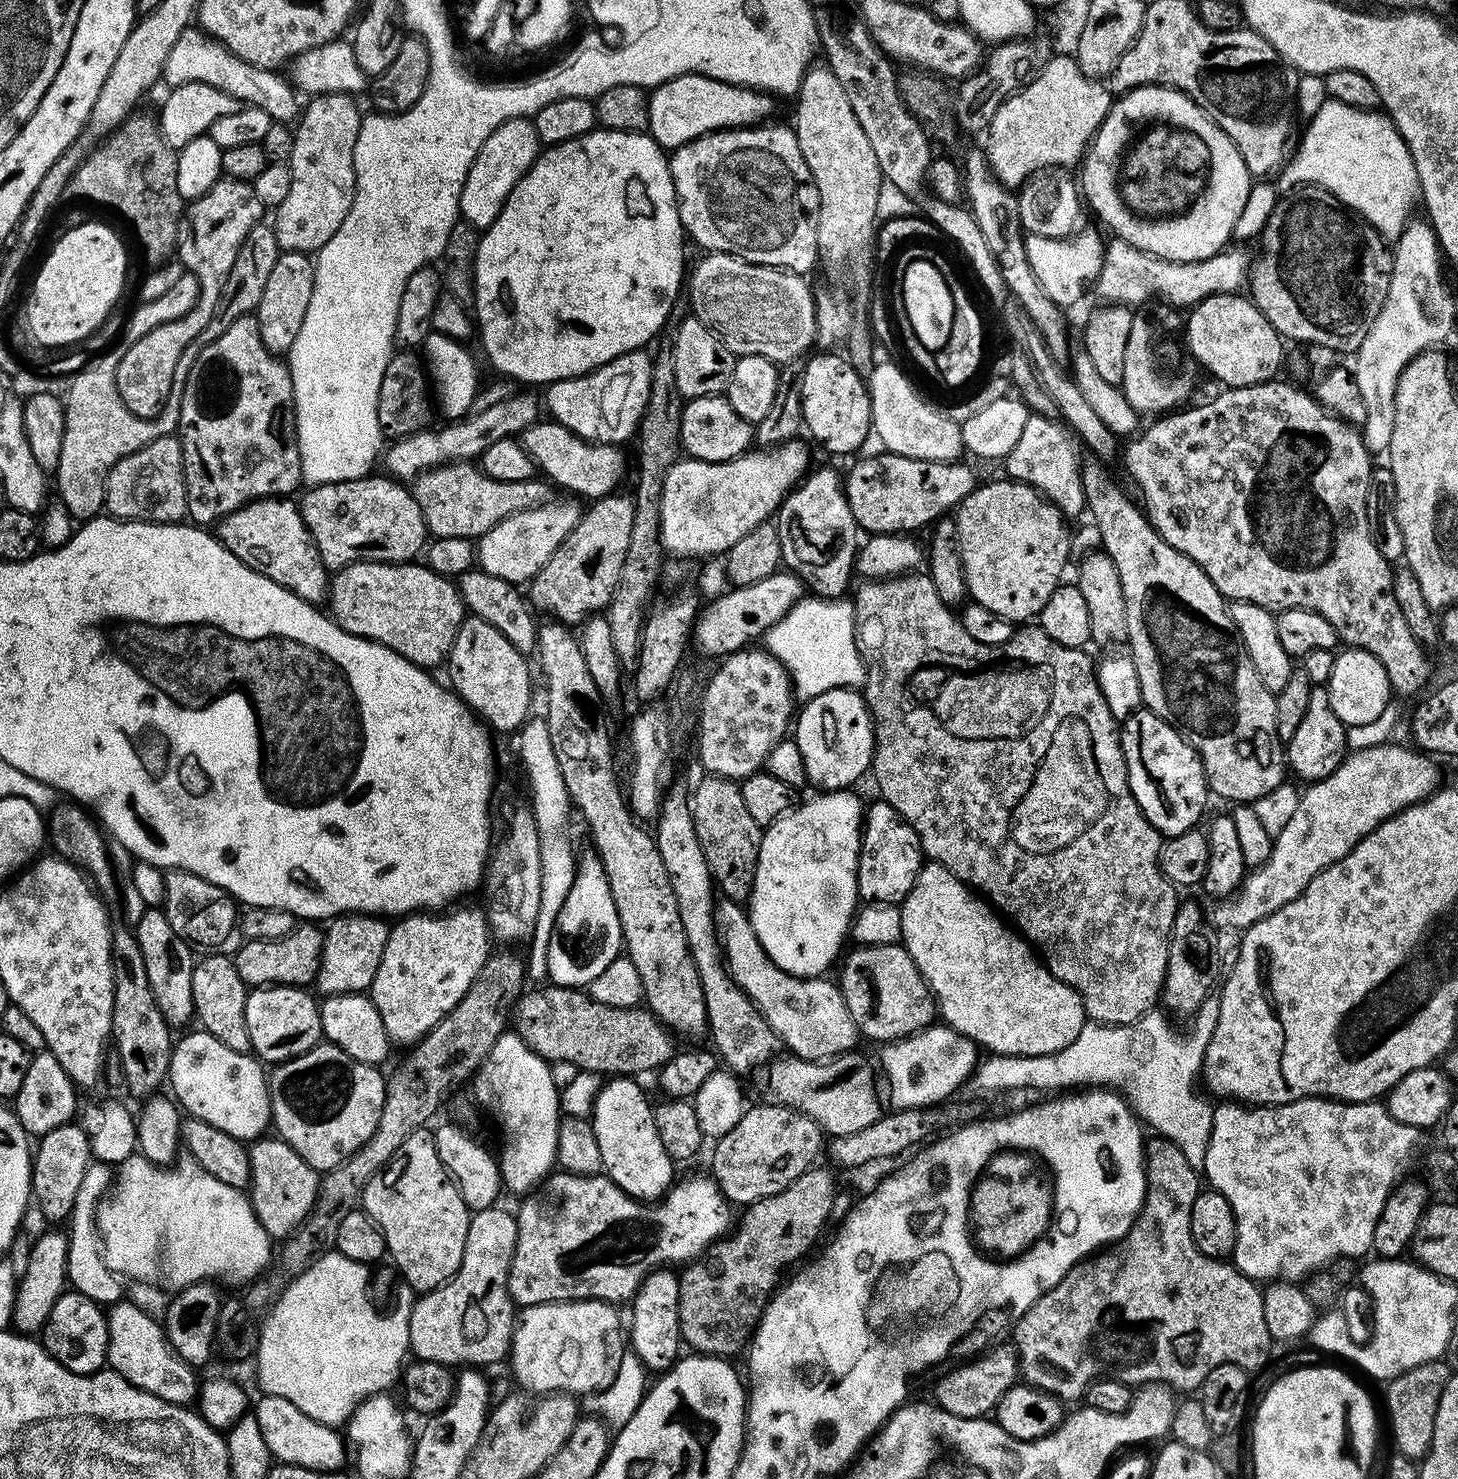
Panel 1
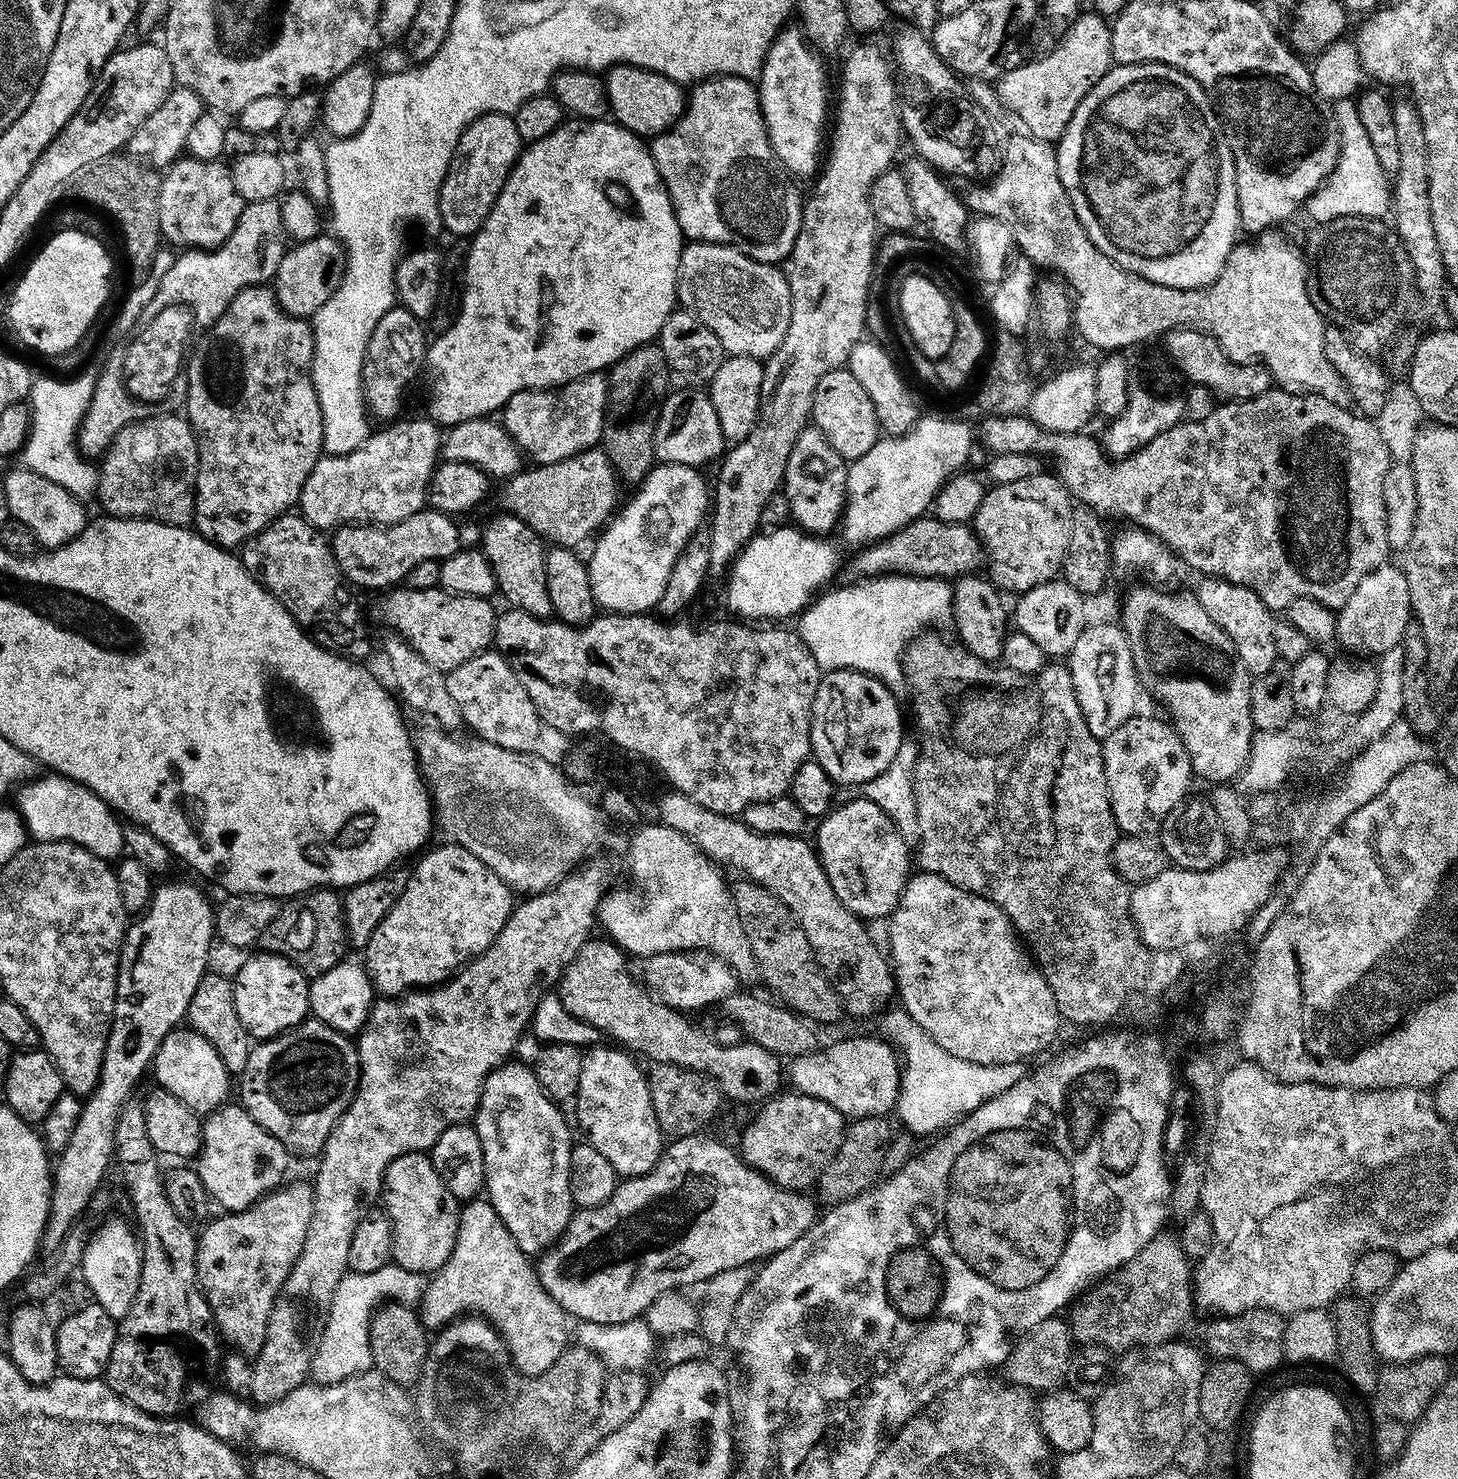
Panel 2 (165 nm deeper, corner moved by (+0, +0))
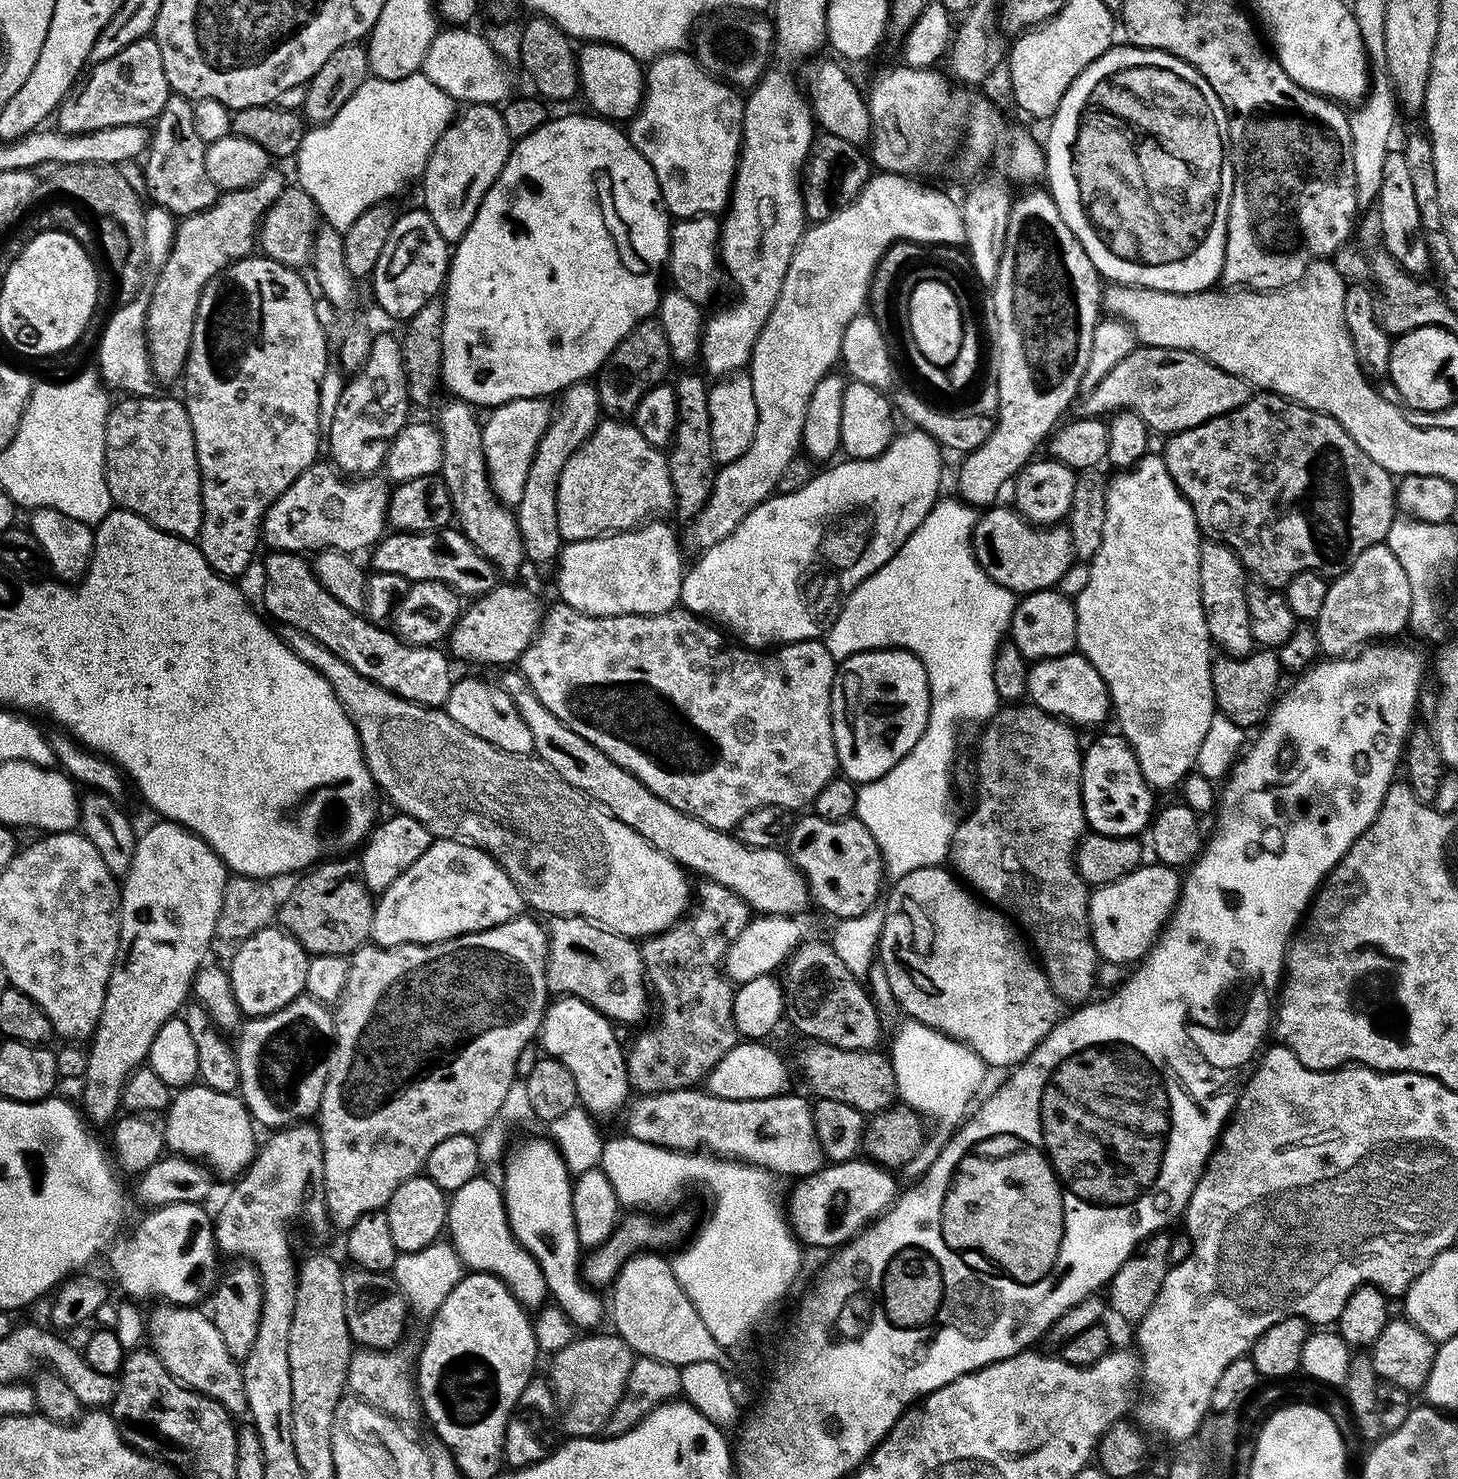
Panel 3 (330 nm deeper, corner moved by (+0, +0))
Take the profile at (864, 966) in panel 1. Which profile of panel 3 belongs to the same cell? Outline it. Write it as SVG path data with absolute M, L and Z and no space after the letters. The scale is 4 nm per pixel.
M519 671L505 672L508 673L502 679L502 686L514 698L522 722L530 726L530 738L534 738L532 752L544 760L554 774L607 808L614 818L626 822L630 830L642 834L650 846L672 857L681 868L692 874L697 872L697 877L718 882L726 886L726 890L734 890L734 894L745 900L753 913L803 916L809 911L808 883L787 851L746 846L746 842L738 842L731 831L706 826L706 822L688 816L670 806L670 802L662 802L662 798L658 798L658 794L650 791L634 774L615 764L606 753L554 718L554 714L550 714L550 710L546 710L546 706L542 706L529 690Z

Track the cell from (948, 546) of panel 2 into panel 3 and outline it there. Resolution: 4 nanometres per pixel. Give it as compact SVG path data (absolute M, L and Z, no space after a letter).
M992 506L977 519L972 531L972 552L984 572L998 586L1009 588L1013 594L1055 589L1056 584L1074 564L1072 543L1067 527L1037 526L1025 520L1015 507Z

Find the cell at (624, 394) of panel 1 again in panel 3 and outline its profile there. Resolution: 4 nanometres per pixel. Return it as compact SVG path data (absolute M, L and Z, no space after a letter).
M539 396L518 398L505 404L497 404L491 409L488 421L483 421L484 457L488 463L488 477L496 496L502 503L514 506L522 498L522 486L526 486L526 476L530 474L530 464L534 450L542 434L546 434L552 421L553 405Z

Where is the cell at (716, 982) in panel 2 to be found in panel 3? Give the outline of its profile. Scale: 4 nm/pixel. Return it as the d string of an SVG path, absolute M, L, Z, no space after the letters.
M753 915L745 928L732 939L732 943L728 946L728 953L724 955L722 968L728 979L737 985L742 985L750 982L750 978L775 973L788 957L813 935L812 924L808 919L807 915Z

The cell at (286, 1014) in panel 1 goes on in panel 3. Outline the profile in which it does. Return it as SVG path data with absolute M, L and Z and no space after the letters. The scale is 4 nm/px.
M279 926L263 928L258 930L258 934L254 934L254 938L246 938L246 942L242 942L242 946L238 946L238 954L232 956L226 968L230 986L234 990L234 1002L238 1002L241 1013L248 1018L269 1016L282 1010L282 1006L294 1002L294 998L305 995L309 959L310 953L289 932Z

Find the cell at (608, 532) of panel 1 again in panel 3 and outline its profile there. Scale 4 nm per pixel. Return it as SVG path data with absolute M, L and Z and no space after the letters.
M649 318L634 326L608 355L608 361L595 377L601 413L608 418L635 417L638 402L642 402L644 395L669 379L668 364L672 363L670 342L666 342L666 330L662 330L659 320Z

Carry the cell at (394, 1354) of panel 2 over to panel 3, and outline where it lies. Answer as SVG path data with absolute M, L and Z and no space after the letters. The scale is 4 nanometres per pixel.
M357 1267L345 1271L342 1282L342 1302L346 1306L346 1326L350 1330L353 1341L360 1348L387 1352L403 1341L400 1339L408 1328L410 1302L389 1273Z

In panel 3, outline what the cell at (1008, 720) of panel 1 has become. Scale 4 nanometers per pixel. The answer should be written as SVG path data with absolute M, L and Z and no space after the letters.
M1028 702L1001 707L996 715L983 725L983 728L984 733L980 736L980 745L976 748L976 801L973 802L968 817L965 820L963 817L956 825L956 829L952 834L952 841L948 846L947 863L950 865L951 871L973 893L979 894L989 905L995 906L999 911L1003 912L1005 917L1011 918L1013 921L1015 921L1014 919L1017 920L1015 923L1022 929L1035 959L1040 967L1044 969L1057 1001L1064 1003L1065 1000L1066 1003L1072 1004L1068 1006L1083 1005L1091 997L1088 995L1091 994L1092 983L1096 980L1098 957L1090 934L1090 926L1088 925L1090 888L1089 885L1085 884L1083 878L1076 873L1076 845L1079 844L1080 837L1085 835L1086 832L1084 811L1082 810L1082 794L1080 793L1082 744L1076 741L1077 729L1069 724L1067 720L1062 720L1059 716L1051 716L1050 713L1044 712L1041 708L1037 708Z

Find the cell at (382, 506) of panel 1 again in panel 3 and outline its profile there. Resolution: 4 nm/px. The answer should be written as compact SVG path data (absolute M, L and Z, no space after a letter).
M449 526L438 532L398 532L385 535L371 549L372 568L386 574L402 574L410 581L429 580L449 584L464 598L484 596L498 583L495 566L489 562L463 532Z

